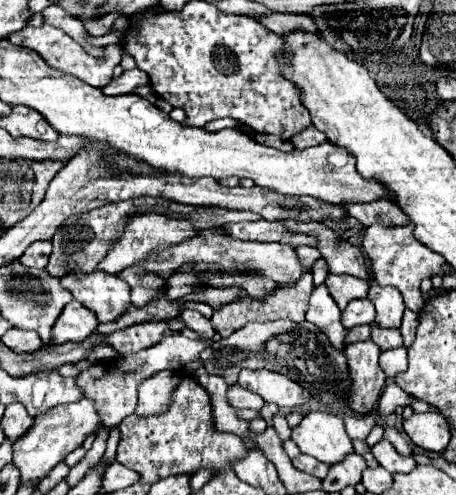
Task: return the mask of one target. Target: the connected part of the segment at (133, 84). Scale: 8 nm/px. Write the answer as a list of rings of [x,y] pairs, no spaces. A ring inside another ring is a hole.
[[[133,68],[132,70],[123,72],[119,78],[111,80],[111,84],[107,84],[103,88],[103,92],[105,94],[125,94],[125,92],[131,92],[133,88],[145,86],[145,84],[149,84],[147,74],[143,74],[139,68]]]

